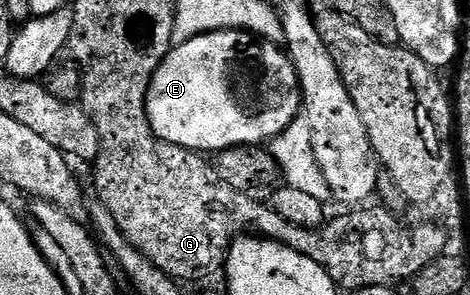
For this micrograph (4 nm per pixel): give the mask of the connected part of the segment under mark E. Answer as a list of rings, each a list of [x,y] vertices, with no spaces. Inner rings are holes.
[[[220,28],[218,32],[206,32],[200,36],[194,36],[191,40],[176,43],[168,52],[167,57],[161,62],[159,69],[153,74],[151,85],[147,91],[147,117],[151,128],[157,136],[165,142],[176,144],[182,148],[189,148],[193,152],[218,154],[226,148],[245,148],[248,146],[263,146],[272,141],[276,136],[294,122],[301,112],[301,89],[299,87],[299,72],[295,69],[290,55],[280,45],[272,40],[260,39],[258,36],[238,28]]]

